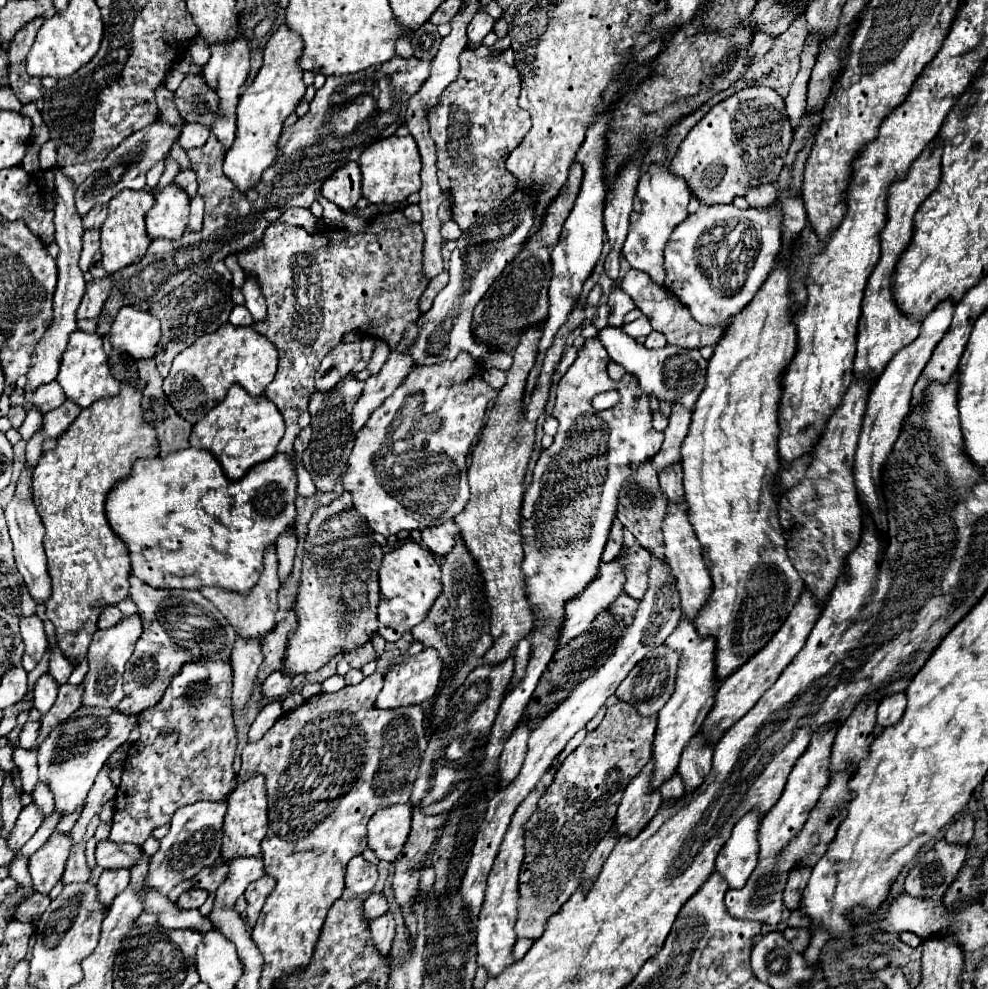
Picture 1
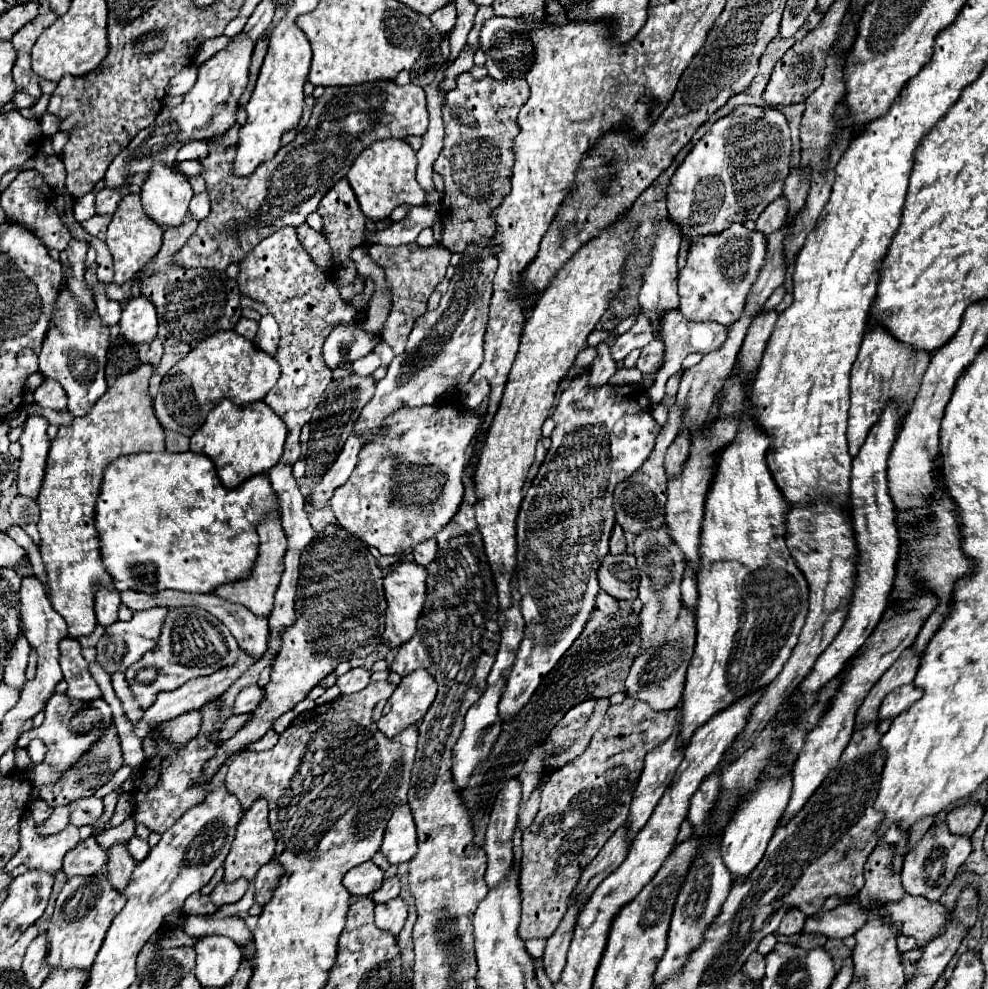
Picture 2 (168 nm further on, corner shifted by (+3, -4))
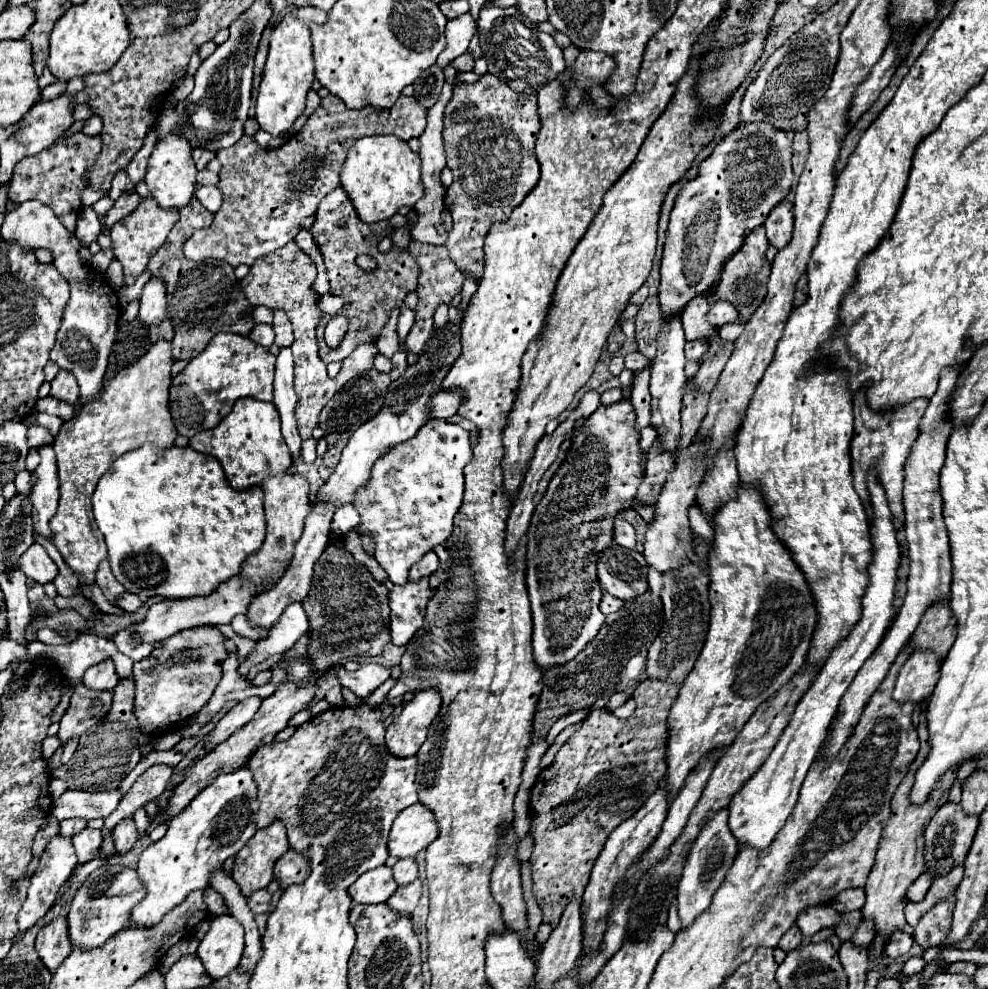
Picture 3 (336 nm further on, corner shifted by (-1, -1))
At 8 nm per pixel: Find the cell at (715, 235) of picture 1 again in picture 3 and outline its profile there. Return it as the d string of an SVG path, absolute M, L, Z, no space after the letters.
M710 288L706 294L706 300L708 300L708 322L716 328L724 326L724 324L730 324L730 322L738 322L740 320L740 314L736 310L734 304L730 304L728 300L716 300L716 294L714 294L714 288Z

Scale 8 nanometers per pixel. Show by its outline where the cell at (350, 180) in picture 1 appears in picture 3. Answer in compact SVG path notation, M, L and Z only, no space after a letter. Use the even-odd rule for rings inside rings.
M340 186L320 202L320 206L316 210L316 222L310 230L314 234L314 240L322 252L326 268L328 268L330 294L338 294L338 296L344 296L350 300L350 306L340 310L340 314L344 314L348 318L348 332L342 338L338 348L330 348L324 342L324 328L326 328L330 316L324 314L320 318L320 326L318 326L320 356L324 362L344 360L358 346L356 342L352 342L352 332L356 332L360 326L368 326L374 334L380 334L384 324L388 322L388 314L394 308L402 306L402 300L410 290L416 290L418 266L416 266L414 258L408 254L408 250L392 248L388 254L378 252L378 238L392 234L392 228L388 226L388 222L378 222L378 224L362 222L356 214L348 194ZM358 254L372 256L376 260L376 270L358 268L354 262Z

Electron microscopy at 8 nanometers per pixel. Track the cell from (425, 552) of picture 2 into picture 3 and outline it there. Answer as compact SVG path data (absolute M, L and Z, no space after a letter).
M430 550L430 552L426 552L426 554L422 556L420 562L416 562L416 564L410 568L410 578L412 578L412 580L420 580L420 578L424 578L424 576L434 574L436 570L438 570L438 556L436 556L434 550Z

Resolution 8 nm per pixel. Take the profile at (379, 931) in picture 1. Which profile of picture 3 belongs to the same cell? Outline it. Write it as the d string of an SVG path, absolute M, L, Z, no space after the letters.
M416 880L408 886L398 886L398 890L388 898L386 904L390 906L390 910L396 910L400 914L412 914L414 908L418 906L420 894L422 894L422 884L420 880Z

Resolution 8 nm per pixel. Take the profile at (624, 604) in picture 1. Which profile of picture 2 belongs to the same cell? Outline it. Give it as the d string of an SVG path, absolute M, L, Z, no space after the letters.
M600 593L600 595L598 595L596 605L598 605L598 609L604 611L604 613L614 613L614 611L618 611L618 601L616 601L614 597L606 595L606 593Z

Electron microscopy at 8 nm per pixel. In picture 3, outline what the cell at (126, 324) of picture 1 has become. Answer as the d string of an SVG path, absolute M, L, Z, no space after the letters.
M150 278L148 284L142 288L138 320L142 320L148 326L158 326L164 320L164 316L166 316L164 284L156 278Z

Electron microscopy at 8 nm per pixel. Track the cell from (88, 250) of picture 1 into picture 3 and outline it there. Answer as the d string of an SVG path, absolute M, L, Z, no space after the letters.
M134 192L134 194L122 194L116 202L114 202L114 206L106 212L106 216L104 216L104 230L110 230L112 228L112 224L116 224L118 220L122 220L124 216L128 216L136 206L138 206L138 202L140 202L142 198Z

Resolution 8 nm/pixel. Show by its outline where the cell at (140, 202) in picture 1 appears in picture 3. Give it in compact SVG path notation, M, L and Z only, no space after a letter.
M144 198L132 214L128 214L126 218L122 218L112 226L110 238L114 244L114 256L124 266L124 284L134 284L140 272L146 270L150 256L154 256L158 248L166 242L166 236L176 224L176 220L178 220L178 210L160 210L154 198Z

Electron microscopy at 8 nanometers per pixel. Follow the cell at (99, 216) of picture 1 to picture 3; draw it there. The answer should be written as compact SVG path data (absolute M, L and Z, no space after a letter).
M120 170L116 176L114 176L114 180L112 180L112 188L110 188L110 192L108 192L108 198L110 200L116 200L120 194L124 194L124 192L134 192L134 184L128 180L128 176L124 174L124 170Z

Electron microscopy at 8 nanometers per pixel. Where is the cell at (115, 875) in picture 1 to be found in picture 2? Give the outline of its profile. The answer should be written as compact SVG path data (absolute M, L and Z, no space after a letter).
M116 843L108 849L108 879L118 891L126 889L134 867L136 861L130 855L126 843Z

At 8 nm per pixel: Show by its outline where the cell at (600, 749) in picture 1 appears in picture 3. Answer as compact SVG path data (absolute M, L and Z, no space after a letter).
M644 680L634 690L636 710L630 718L620 720L608 710L592 710L584 720L582 728L562 746L556 754L552 766L544 768L532 786L530 796L530 810L536 816L536 826L532 828L534 834L534 852L532 852L532 880L534 880L534 896L540 902L544 924L552 928L558 924L560 914L570 896L576 896L588 884L592 866L604 848L610 832L630 818L644 798L656 790L656 782L660 776L666 776L666 744L668 744L668 714L670 706L678 696L680 686L668 684L660 680Z

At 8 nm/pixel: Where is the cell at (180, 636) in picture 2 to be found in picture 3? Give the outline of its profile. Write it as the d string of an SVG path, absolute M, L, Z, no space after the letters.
M218 626L188 628L168 638L148 658L134 662L134 712L142 732L160 734L166 728L178 726L208 702L222 678L222 662L230 656L226 640Z

